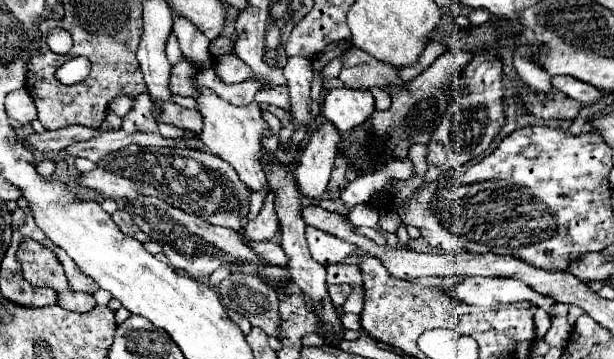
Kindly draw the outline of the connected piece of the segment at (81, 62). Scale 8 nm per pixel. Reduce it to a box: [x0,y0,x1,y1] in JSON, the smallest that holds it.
[56,56,90,84]

